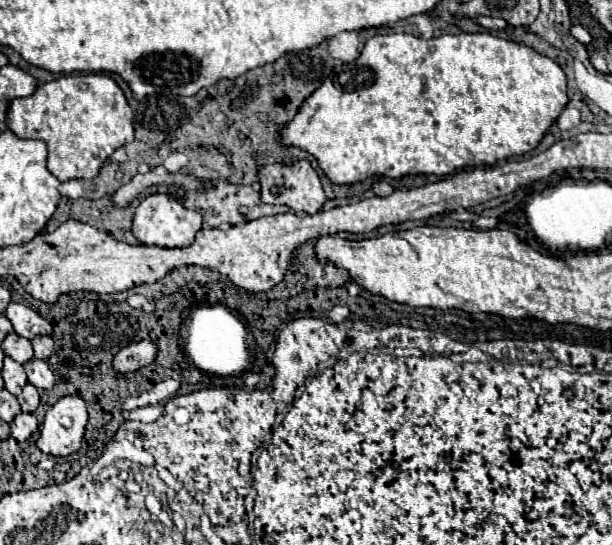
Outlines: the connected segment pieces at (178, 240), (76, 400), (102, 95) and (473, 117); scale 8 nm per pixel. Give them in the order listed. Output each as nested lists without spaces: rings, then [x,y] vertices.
[[[162,191],[152,193],[140,201],[132,223],[132,233],[140,243],[158,245],[158,247],[186,247],[194,241],[198,229],[202,229],[200,213],[184,207],[176,195],[162,193]]]
[[[78,395],[60,397],[48,411],[36,441],[42,453],[70,455],[80,449],[88,421],[86,403]]]
[[[90,73],[90,75],[64,75],[50,83],[38,85],[32,97],[14,99],[8,107],[8,129],[18,137],[26,139],[42,139],[48,145],[48,169],[60,181],[70,179],[92,179],[98,177],[102,165],[108,157],[118,149],[134,141],[134,111],[130,109],[124,91],[118,83],[106,73]]]
[[[489,31],[442,35],[442,37],[432,37],[430,41],[424,41],[420,37],[412,37],[406,33],[374,35],[372,39],[366,41],[360,57],[354,63],[346,63],[342,67],[336,67],[332,71],[332,77],[328,77],[328,81],[324,81],[324,85],[320,85],[320,89],[316,89],[316,93],[312,93],[312,97],[308,97],[308,101],[304,101],[304,105],[300,107],[300,113],[294,117],[294,121],[284,127],[280,141],[284,145],[294,145],[294,147],[300,147],[300,149],[312,153],[318,159],[322,171],[330,177],[330,181],[340,183],[340,185],[342,183],[358,183],[358,181],[364,181],[366,177],[372,177],[372,175],[384,175],[390,179],[404,177],[404,175],[418,175],[418,173],[448,175],[448,173],[454,173],[456,169],[460,171],[464,167],[494,165],[502,159],[524,155],[524,153],[536,149],[538,143],[548,133],[548,129],[552,127],[552,123],[556,123],[560,113],[566,109],[566,105],[568,105],[568,91],[566,91],[564,69],[556,61],[534,51],[528,45],[508,41],[508,39],[500,38]]]

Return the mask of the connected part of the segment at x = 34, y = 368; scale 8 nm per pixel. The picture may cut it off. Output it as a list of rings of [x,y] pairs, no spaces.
[[[30,359],[28,363],[24,363],[24,369],[28,373],[28,381],[38,387],[38,389],[52,389],[56,377],[52,373],[52,369],[48,367],[46,361],[42,359]]]

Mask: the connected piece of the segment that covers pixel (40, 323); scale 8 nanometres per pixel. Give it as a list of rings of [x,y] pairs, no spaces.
[[[12,301],[6,309],[6,317],[14,325],[14,331],[26,339],[34,339],[36,335],[52,333],[52,325],[44,317],[40,317],[38,311],[30,309],[28,305]]]

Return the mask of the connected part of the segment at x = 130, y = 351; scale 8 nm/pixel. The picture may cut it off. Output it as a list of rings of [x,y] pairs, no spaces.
[[[144,339],[138,343],[130,343],[114,355],[114,371],[118,373],[138,371],[140,367],[150,365],[156,359],[156,353],[158,353],[158,347],[152,341]]]

